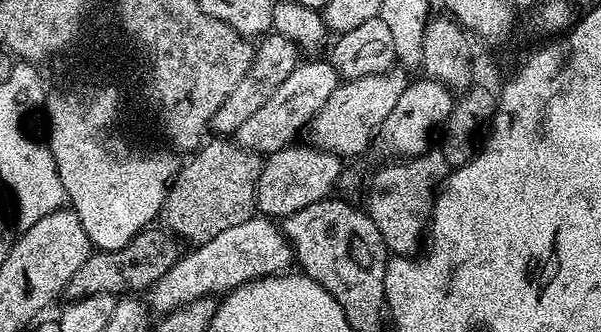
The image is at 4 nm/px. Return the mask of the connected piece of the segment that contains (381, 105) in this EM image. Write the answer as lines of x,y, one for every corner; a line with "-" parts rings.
395,66
389,72
339,83
332,98
324,102
322,109
310,121
309,143
315,148
323,148
326,152
336,154
339,158
360,155
369,144
371,147
384,118
392,114
392,106
396,106
400,94
404,94
408,83
408,76
405,74
407,75
401,67

